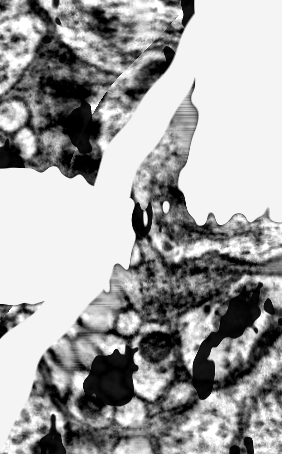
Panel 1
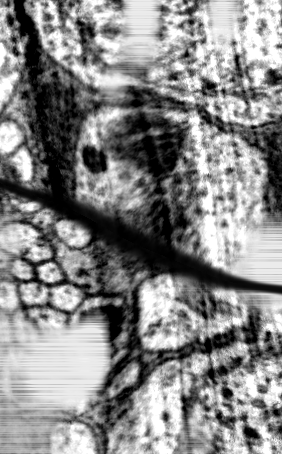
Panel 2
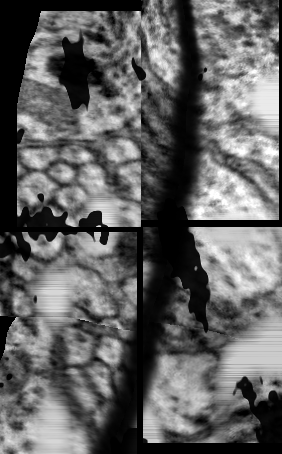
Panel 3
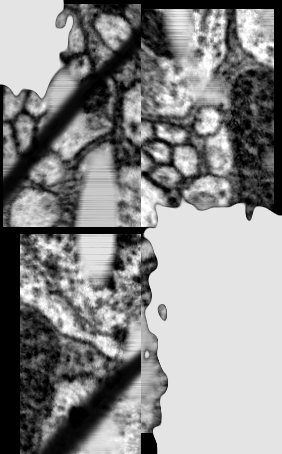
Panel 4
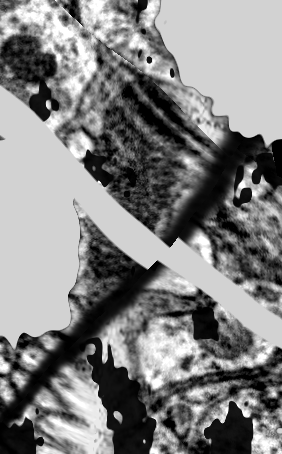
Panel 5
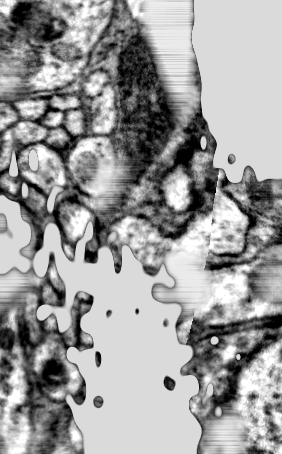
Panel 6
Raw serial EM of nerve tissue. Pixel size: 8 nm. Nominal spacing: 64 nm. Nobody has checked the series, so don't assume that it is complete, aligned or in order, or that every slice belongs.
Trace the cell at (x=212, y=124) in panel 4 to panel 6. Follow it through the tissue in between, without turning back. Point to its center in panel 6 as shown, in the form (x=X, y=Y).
(x=96, y=81)

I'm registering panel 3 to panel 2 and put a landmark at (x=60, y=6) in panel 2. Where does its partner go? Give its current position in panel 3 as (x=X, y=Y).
(x=168, y=28)

